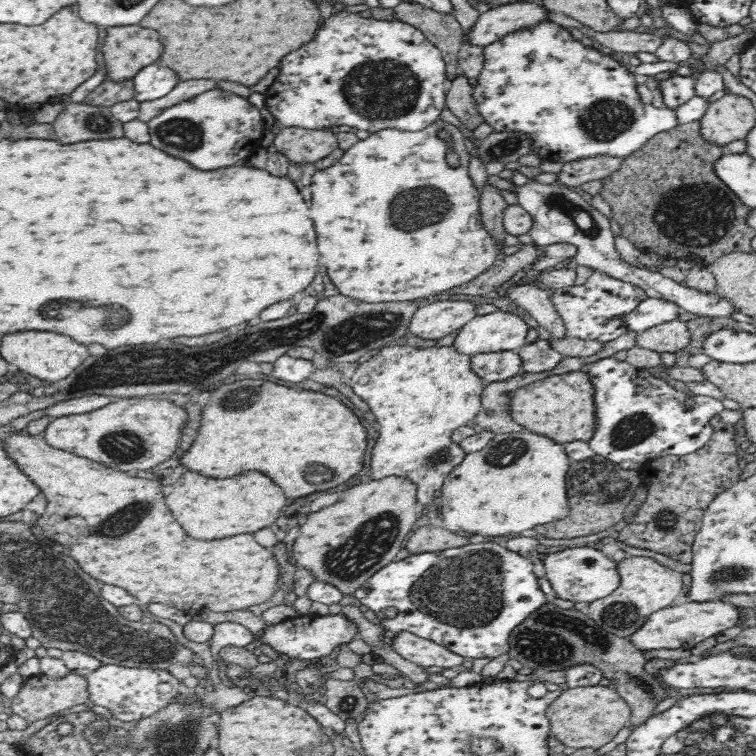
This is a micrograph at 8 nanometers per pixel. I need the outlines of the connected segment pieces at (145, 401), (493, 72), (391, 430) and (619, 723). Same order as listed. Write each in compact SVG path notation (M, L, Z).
M173 397L120 398L117 402L90 413L53 418L43 432L43 438L46 443L54 448L65 450L65 452L78 457L88 458L113 470L120 470L129 474L135 471L147 471L156 464L161 464L164 460L170 459L180 442L186 420L188 420L188 414L180 405L175 403Z
M548 19L537 22L535 25L519 28L514 32L506 34L499 38L496 42L483 48L484 65L480 74L473 81L472 100L475 102L475 109L486 124L492 128L492 133L499 132L517 132L522 134L529 140L529 153L538 156L542 161L546 162L574 162L586 160L586 158L594 158L596 156L611 156L612 158L626 158L636 150L642 148L647 140L654 137L659 132L674 128L677 126L675 116L672 109L660 109L651 104L644 104L638 93L638 83L636 76L632 70L626 69L626 64L622 65L619 60L600 51L597 46L584 46L581 41L564 28Z
M405 344L386 346L363 361L354 371L350 385L380 424L378 438L370 454L371 480L406 478L415 486L419 510L426 513L426 509L433 506L436 490L442 488L452 470L464 461L465 450L454 442L454 433L458 428L472 424L480 412L482 393L487 382L471 371L470 356L458 354L453 345L418 349Z
M608 686L569 688L548 706L550 731L571 749L592 748L595 751L612 742L616 734L628 726L630 709L626 701Z

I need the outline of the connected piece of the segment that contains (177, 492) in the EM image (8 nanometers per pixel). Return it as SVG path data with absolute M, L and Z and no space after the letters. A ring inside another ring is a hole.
M187 471L166 494L166 504L172 516L190 538L220 540L236 534L252 534L268 528L286 506L286 495L268 476L260 472L246 472L226 480L210 480Z

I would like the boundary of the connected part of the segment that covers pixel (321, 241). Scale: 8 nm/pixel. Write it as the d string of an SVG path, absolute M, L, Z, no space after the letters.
M438 119L434 124L430 124L428 128L424 128L424 130L419 130L416 132L410 132L403 130L394 130L394 129L386 129L380 130L380 132L376 132L374 134L370 134L368 138L365 140L360 140L360 142L356 142L350 150L345 151L346 154L340 158L340 162L336 162L334 166L330 166L328 170L320 170L320 172L316 172L314 174L314 178L312 178L312 202L310 202L310 206L312 206L312 222L316 222L316 242L318 242L318 250L320 250L320 258L322 258L322 264L328 268L328 276L331 280L332 284L336 286L338 292L342 296L354 297L366 302L404 302L424 298L427 296L432 296L435 294L440 294L440 292L444 293L446 290L454 289L465 282L470 282L475 276L483 273L496 259L503 258L502 254L502 244L495 244L495 240L488 236L488 233L482 228L480 224L480 198L481 194L476 191L476 188L472 184L472 179L469 177L469 164L471 160L471 154L466 150L465 144L465 132L456 126L450 125L448 123L444 123L440 119Z

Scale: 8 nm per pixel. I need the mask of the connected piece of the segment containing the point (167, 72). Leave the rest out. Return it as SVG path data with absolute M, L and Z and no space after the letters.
M150 64L140 70L132 81L135 88L133 98L141 103L166 96L180 80L176 78L174 70Z

